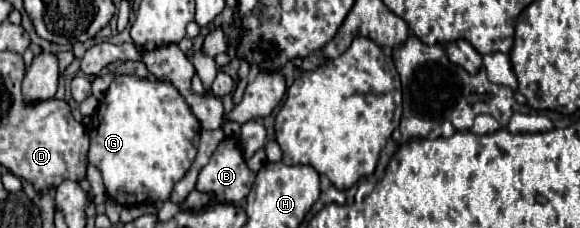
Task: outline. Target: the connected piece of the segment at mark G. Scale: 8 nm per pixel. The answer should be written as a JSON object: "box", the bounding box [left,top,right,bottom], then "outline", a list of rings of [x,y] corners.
{"box":[89,75,199,207],"outline":[[[121,75],[113,79],[105,99],[91,117],[89,163],[101,171],[107,195],[117,203],[143,205],[147,199],[151,199],[153,205],[159,207],[159,203],[171,197],[175,183],[189,171],[199,147],[199,129],[199,121],[191,107],[171,83],[153,83],[135,75]]]}

